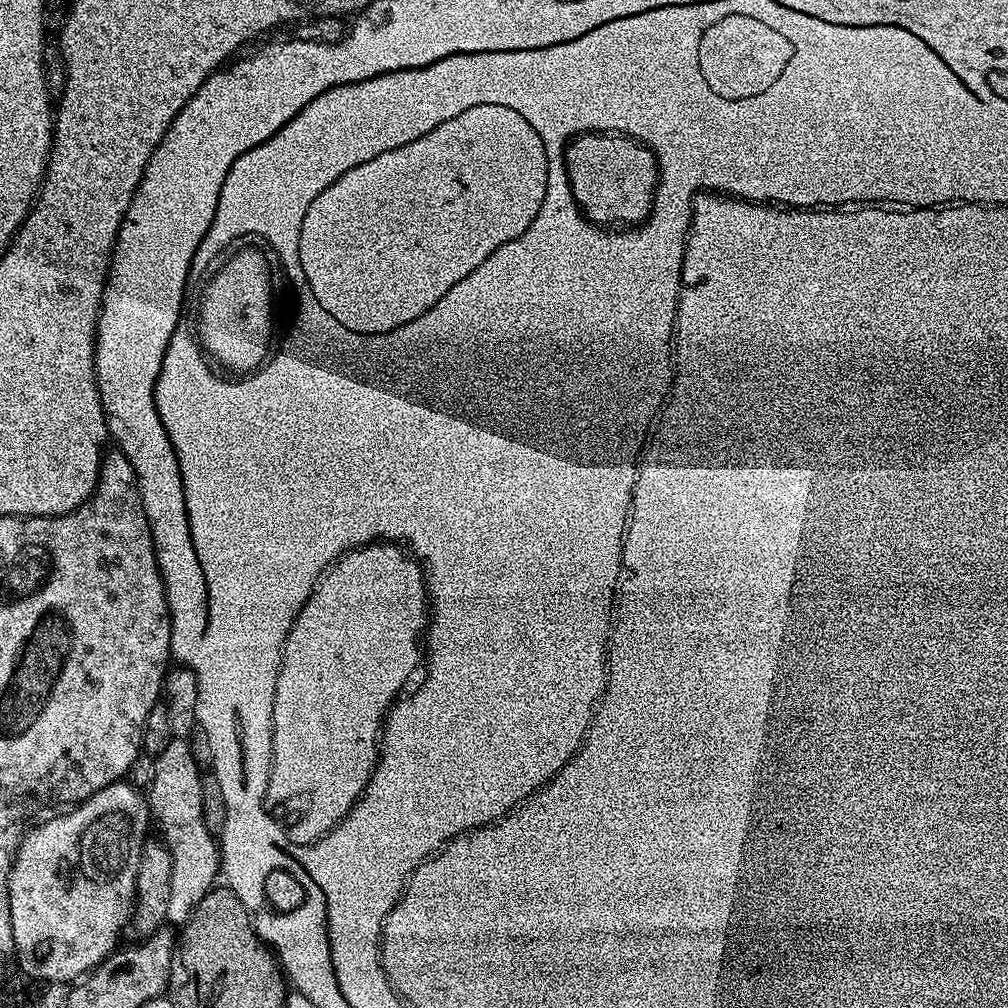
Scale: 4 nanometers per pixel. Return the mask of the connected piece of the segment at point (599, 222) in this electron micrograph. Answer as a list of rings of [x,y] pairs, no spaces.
[[[585,134],[575,137],[566,150],[570,194],[574,202],[588,192],[584,200],[585,223],[605,235],[642,228],[652,215],[656,190],[660,183],[660,166],[648,147],[630,136],[619,134]]]

